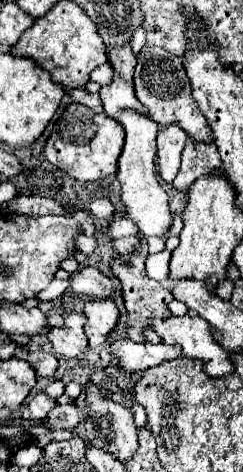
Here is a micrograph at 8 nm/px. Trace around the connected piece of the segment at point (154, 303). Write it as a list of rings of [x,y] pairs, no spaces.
[[[140,239],[140,241],[142,241],[140,249],[134,251],[134,255],[130,257],[130,265],[124,265],[122,257],[112,261],[112,273],[122,283],[122,295],[124,295],[124,303],[126,303],[126,309],[128,309],[128,337],[132,341],[136,341],[136,343],[144,343],[146,341],[144,329],[150,327],[152,319],[166,319],[166,317],[170,317],[168,303],[174,299],[168,289],[164,289],[160,283],[156,283],[154,279],[150,279],[146,275],[144,261],[146,261],[146,255],[148,255],[148,245],[146,245],[144,239]]]

